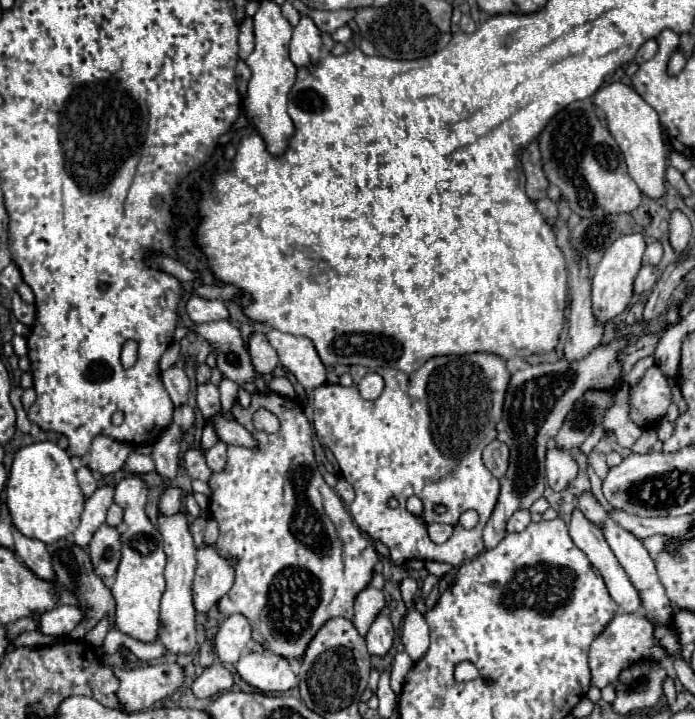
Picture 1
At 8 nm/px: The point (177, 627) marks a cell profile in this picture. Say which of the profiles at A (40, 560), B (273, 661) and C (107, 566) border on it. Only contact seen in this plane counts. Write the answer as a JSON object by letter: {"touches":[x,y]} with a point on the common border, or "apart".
{"A":"apart","B":"apart","C":"apart"}

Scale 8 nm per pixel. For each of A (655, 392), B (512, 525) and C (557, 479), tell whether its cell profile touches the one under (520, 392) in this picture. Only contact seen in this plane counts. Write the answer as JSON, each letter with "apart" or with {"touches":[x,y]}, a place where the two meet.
{"A":{"touches":[630,413]},"B":{"touches":[511,516]},"C":{"touches":[544,467]}}

